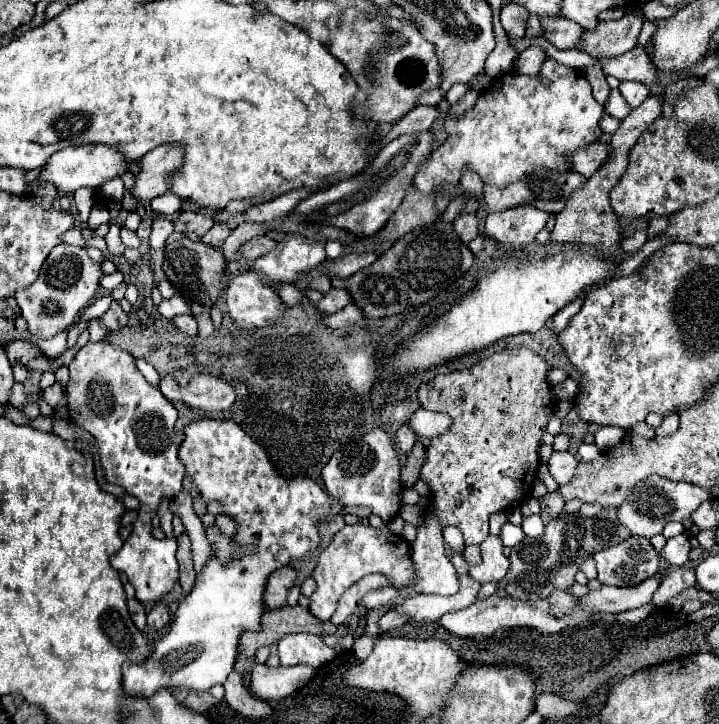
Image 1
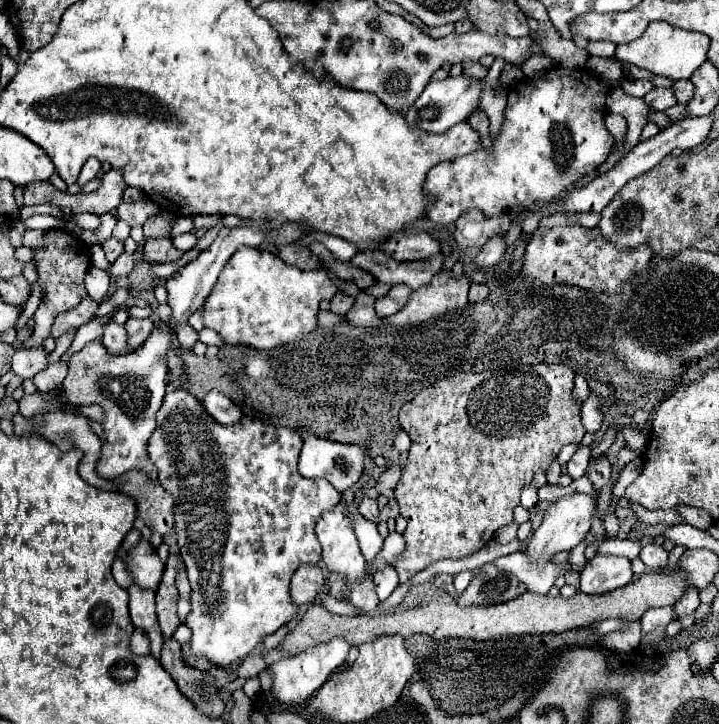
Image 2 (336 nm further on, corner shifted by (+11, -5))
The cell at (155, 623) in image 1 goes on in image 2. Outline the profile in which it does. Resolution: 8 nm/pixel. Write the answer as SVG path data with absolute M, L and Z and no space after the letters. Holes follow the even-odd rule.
M135 630L133 636L131 636L131 650L137 654L137 656L145 656L149 654L151 650L151 642L147 638L147 634L143 630Z

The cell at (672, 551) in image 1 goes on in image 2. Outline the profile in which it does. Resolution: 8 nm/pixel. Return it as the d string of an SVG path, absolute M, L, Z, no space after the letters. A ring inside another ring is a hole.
M649 542L649 544L641 550L639 558L645 562L647 568L651 568L651 570L661 570L661 568L667 566L667 558L669 558L669 554L665 552L665 548L663 548L661 544Z

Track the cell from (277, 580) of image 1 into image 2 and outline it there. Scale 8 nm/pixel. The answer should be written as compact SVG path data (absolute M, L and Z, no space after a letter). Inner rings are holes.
M303 564L291 578L291 598L297 606L311 604L315 598L325 592L325 578L319 566Z

